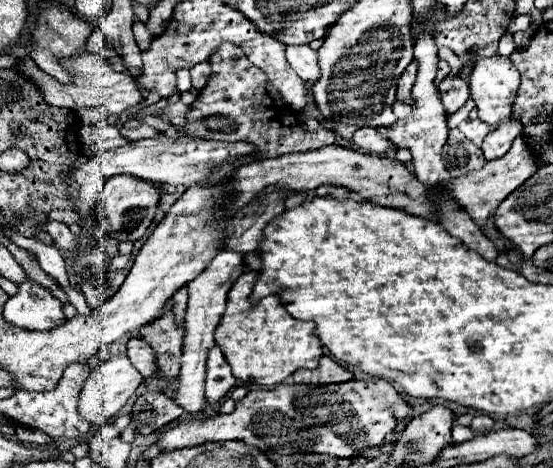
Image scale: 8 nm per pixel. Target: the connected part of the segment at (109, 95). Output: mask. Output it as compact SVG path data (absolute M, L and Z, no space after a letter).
M85 53L81 57L69 59L65 65L75 75L75 81L71 85L61 85L57 79L49 77L47 73L43 73L33 63L33 59L29 59L29 57L23 59L19 69L23 71L23 75L33 77L33 81L37 81L37 87L41 87L41 91L45 93L45 101L49 101L49 105L55 105L55 107L67 107L71 111L77 111L77 109L91 109L91 107L103 105L103 107L107 107L107 111L111 115L121 115L123 111L143 103L143 93L137 87L135 79L129 73L113 71L111 65L97 53Z

